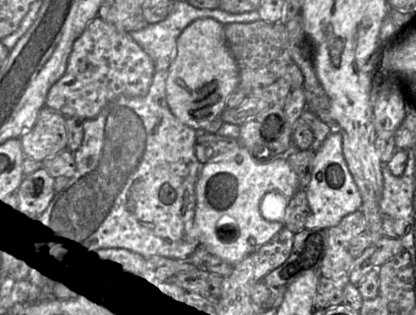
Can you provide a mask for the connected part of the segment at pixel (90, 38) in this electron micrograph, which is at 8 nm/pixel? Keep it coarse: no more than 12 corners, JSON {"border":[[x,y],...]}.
{"border":[[100,17],[73,44],[45,107],[95,118],[142,97],[154,63]]}

